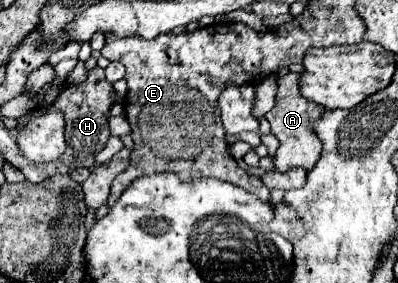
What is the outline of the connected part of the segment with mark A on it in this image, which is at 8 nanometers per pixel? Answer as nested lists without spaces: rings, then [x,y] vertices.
[[[288,72],[286,76],[278,78],[278,92],[276,92],[276,106],[266,114],[266,120],[272,126],[272,134],[280,140],[280,148],[274,156],[276,162],[276,170],[286,172],[290,168],[302,166],[306,170],[312,170],[314,164],[320,158],[322,152],[322,142],[314,132],[314,122],[318,122],[322,118],[324,108],[306,100],[300,94],[300,74],[296,72]]]

